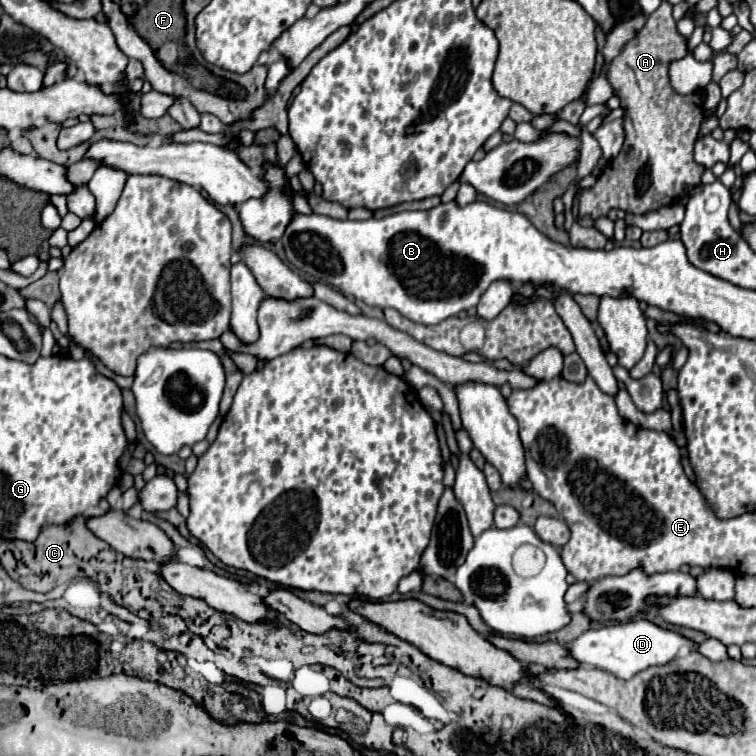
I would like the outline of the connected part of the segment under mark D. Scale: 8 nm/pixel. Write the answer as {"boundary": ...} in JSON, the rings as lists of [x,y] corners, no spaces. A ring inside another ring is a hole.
{"boundary":[[[636,619],[628,623],[616,623],[616,625],[604,625],[600,629],[590,629],[576,641],[570,641],[566,647],[570,649],[572,657],[578,659],[582,665],[592,665],[596,669],[604,669],[608,673],[614,673],[620,679],[630,679],[636,673],[640,673],[646,667],[666,665],[670,663],[682,647],[690,647],[692,651],[698,651],[700,643],[674,633],[666,631],[648,619]]]}

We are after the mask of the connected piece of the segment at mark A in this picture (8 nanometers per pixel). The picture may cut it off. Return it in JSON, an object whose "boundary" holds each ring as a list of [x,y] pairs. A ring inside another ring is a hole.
{"boundary":[[[664,1],[664,3],[660,5],[660,9],[656,9],[656,11],[650,15],[650,19],[646,21],[644,29],[642,29],[632,41],[628,41],[628,43],[624,45],[624,49],[620,51],[620,55],[618,55],[616,59],[610,61],[606,77],[608,77],[608,83],[610,83],[612,89],[614,89],[614,95],[620,99],[620,107],[624,109],[624,117],[622,117],[622,119],[624,119],[624,133],[626,133],[626,137],[624,137],[624,145],[622,145],[618,157],[614,157],[614,159],[610,161],[610,165],[606,165],[606,167],[602,169],[602,173],[598,175],[596,185],[590,187],[590,189],[582,189],[582,191],[578,193],[578,215],[580,215],[580,217],[586,217],[586,215],[588,215],[588,217],[592,217],[592,219],[598,219],[598,217],[602,217],[602,215],[608,215],[610,209],[624,209],[626,213],[642,215],[642,213],[660,209],[662,205],[676,203],[676,199],[684,193],[684,187],[688,187],[688,185],[698,185],[698,183],[700,183],[700,177],[702,177],[702,173],[704,173],[704,167],[694,161],[694,141],[696,141],[696,137],[698,137],[700,123],[702,123],[702,95],[700,95],[700,93],[690,93],[690,95],[680,95],[680,93],[676,93],[676,91],[672,89],[670,77],[668,77],[668,67],[670,67],[670,63],[672,63],[672,61],[678,61],[678,59],[682,59],[682,57],[686,57],[686,51],[688,51],[688,45],[686,45],[686,43],[688,43],[688,39],[682,37],[682,35],[676,31],[676,21],[674,21],[674,17],[672,17],[672,5]]]}

